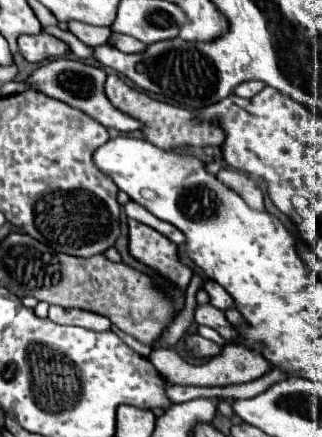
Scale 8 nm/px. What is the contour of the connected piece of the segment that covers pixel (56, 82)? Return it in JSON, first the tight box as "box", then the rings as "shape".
{"box":[27,60,141,132],"shape":[[[53,60],[47,66],[37,68],[27,82],[31,82],[37,90],[41,90],[43,94],[57,98],[69,106],[75,106],[79,110],[83,110],[85,114],[89,114],[91,118],[95,118],[97,122],[101,122],[103,126],[111,126],[117,128],[119,132],[133,132],[139,130],[141,124],[135,122],[131,116],[119,112],[117,108],[113,108],[113,104],[107,100],[105,92],[103,92],[103,82],[105,82],[105,70],[103,68],[95,68],[77,60]]]}

